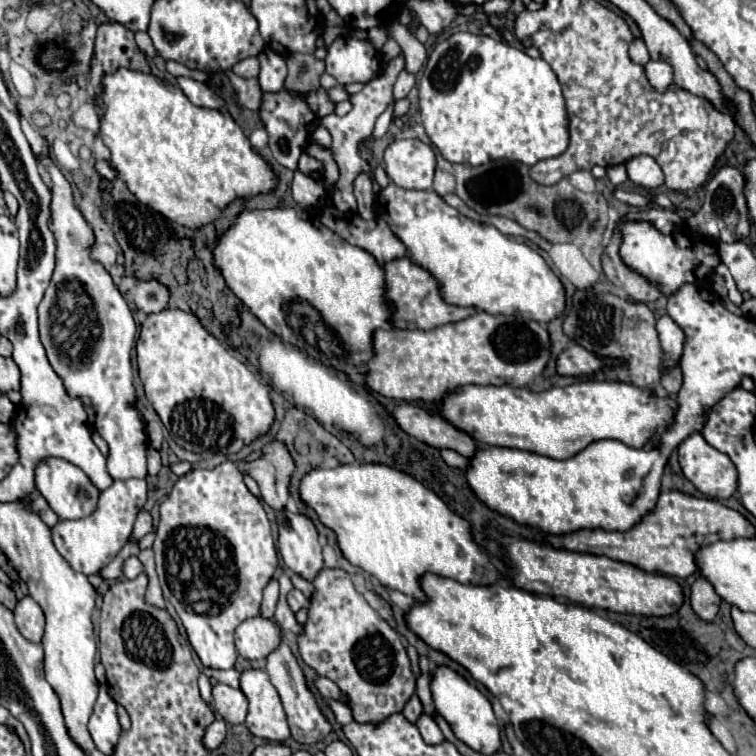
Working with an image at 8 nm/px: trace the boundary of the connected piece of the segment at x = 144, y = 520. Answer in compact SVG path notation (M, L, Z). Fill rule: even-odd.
M140 511L140 515L136 517L136 523L134 523L134 531L132 531L132 539L134 541L140 541L146 533L150 533L154 527L152 527L152 515L148 511Z

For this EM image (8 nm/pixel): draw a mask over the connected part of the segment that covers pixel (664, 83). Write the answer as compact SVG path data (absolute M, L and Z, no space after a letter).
M648 61L644 65L646 77L656 91L666 91L672 85L672 67L664 61Z

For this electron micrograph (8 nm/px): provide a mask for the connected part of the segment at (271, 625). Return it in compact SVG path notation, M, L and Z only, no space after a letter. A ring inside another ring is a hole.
M252 617L240 623L236 629L236 649L246 659L264 659L268 657L282 641L282 629L274 619Z

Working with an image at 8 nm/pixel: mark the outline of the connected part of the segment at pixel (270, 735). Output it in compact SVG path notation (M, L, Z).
M262 669L242 671L240 689L248 699L246 727L250 733L270 741L286 741L290 737L286 713L268 673Z

